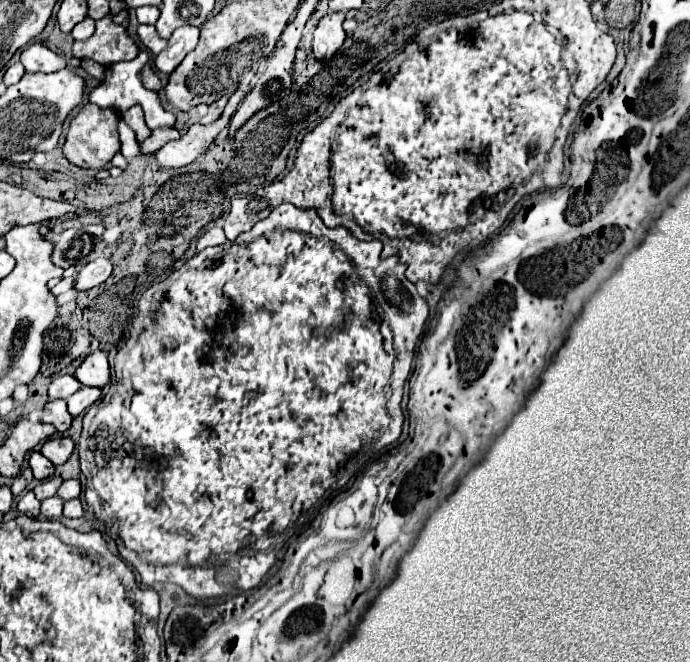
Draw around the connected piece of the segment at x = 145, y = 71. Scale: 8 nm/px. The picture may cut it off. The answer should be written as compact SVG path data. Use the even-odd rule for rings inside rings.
M150 66L142 68L142 82L144 82L146 86L150 86L154 92L158 92L158 90L162 88L162 82L160 82L160 78L156 76L156 72L154 72Z

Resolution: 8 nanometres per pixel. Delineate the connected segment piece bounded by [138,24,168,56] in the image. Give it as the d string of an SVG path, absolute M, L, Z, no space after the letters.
M150 24L138 26L138 36L140 36L140 40L144 42L144 46L146 46L154 56L160 54L160 52L166 48L166 44L168 44L168 40L160 38L158 32L156 32L156 28L150 26Z

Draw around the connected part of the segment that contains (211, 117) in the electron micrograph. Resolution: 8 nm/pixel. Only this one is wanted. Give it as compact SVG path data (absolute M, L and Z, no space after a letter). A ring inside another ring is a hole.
M222 96L222 98L218 98L214 104L210 104L208 114L206 114L206 116L204 116L199 123L210 124L210 122L218 120L218 118L220 118L220 114L222 114L222 110L224 110L224 106L226 106L226 102L228 102L228 96Z

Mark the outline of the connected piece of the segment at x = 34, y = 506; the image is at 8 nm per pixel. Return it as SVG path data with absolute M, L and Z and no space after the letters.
M26 492L26 494L20 498L16 510L18 510L20 514L30 514L30 516L38 518L38 516L40 516L40 502L34 498L34 492Z

